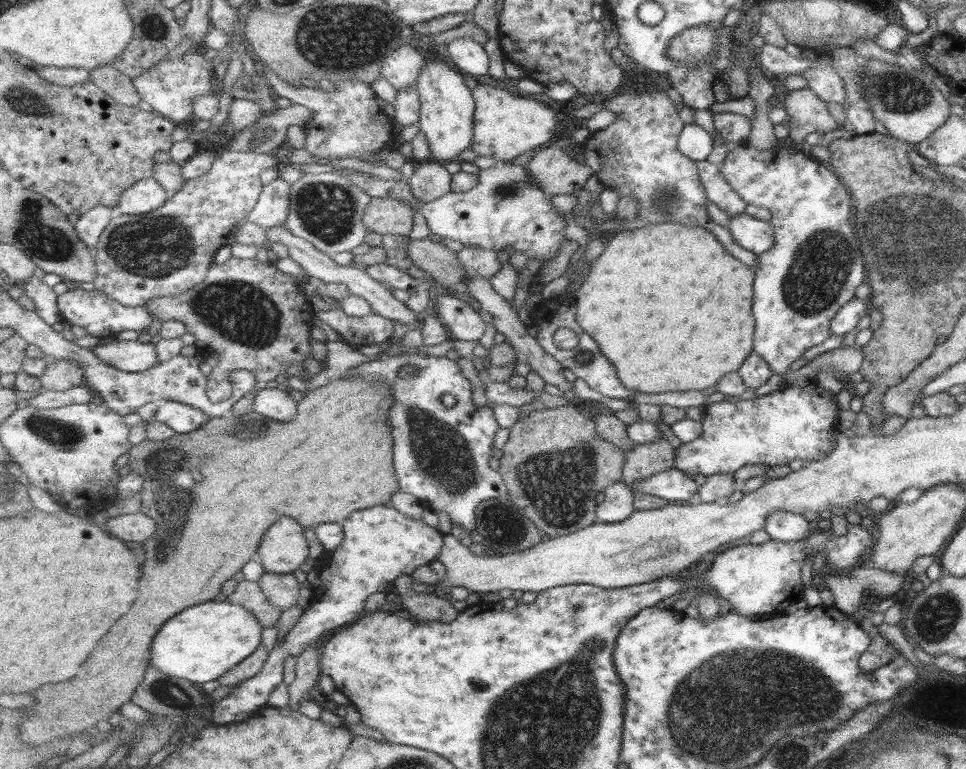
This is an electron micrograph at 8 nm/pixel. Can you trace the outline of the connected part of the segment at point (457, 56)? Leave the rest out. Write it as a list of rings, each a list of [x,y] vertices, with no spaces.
[[[468,37],[453,40],[448,46],[451,53],[448,57],[449,61],[462,73],[473,74],[474,76],[486,76],[486,74],[490,74],[490,56],[488,56],[483,43],[478,42],[472,37]]]

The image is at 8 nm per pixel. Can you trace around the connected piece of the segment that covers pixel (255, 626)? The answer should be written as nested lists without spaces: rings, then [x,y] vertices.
[[[208,601],[171,618],[155,638],[153,662],[159,671],[199,685],[220,680],[262,645],[264,624],[248,608],[232,601]]]

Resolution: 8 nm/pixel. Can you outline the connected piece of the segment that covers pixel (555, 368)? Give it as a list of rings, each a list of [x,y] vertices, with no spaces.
[[[476,275],[476,277],[470,277],[465,284],[467,285],[469,294],[482,304],[483,309],[493,315],[492,325],[494,325],[497,331],[501,331],[507,338],[506,342],[514,347],[519,359],[518,363],[530,365],[534,373],[538,373],[546,382],[557,386],[564,392],[564,396],[573,398],[574,383],[564,375],[564,364],[562,364],[560,360],[556,360],[552,354],[548,354],[546,348],[540,344],[538,338],[534,338],[534,336],[528,332],[528,326],[520,320],[518,311],[513,307],[513,304],[494,290],[490,279]]]

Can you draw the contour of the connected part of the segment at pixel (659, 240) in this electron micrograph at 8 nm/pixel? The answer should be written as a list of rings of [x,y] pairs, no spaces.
[[[675,222],[660,224],[638,224],[634,230],[622,230],[609,238],[606,250],[597,258],[583,287],[577,292],[575,304],[578,307],[578,320],[584,330],[600,344],[606,355],[619,371],[622,382],[632,391],[645,394],[663,394],[675,391],[703,391],[717,383],[724,375],[737,372],[747,358],[754,352],[755,317],[752,316],[754,304],[755,271],[752,267],[730,254],[726,247],[712,234],[701,226],[688,226]]]

